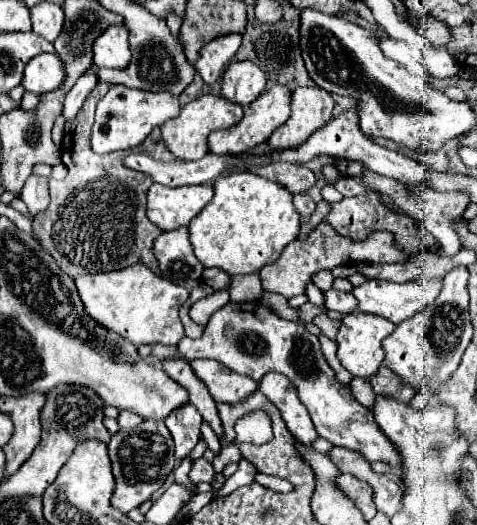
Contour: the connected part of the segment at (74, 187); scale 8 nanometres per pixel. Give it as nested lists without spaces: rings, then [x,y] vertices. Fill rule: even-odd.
[[[99,84],[81,106],[75,120],[67,124],[67,142],[61,160],[69,174],[65,180],[49,180],[51,204],[33,220],[33,234],[39,244],[55,258],[57,266],[69,276],[77,278],[85,272],[111,272],[143,262],[157,272],[157,258],[153,256],[153,242],[161,228],[145,216],[145,196],[153,180],[133,172],[113,160],[111,156],[95,154],[91,148],[91,126],[95,104],[105,96],[109,84]]]

